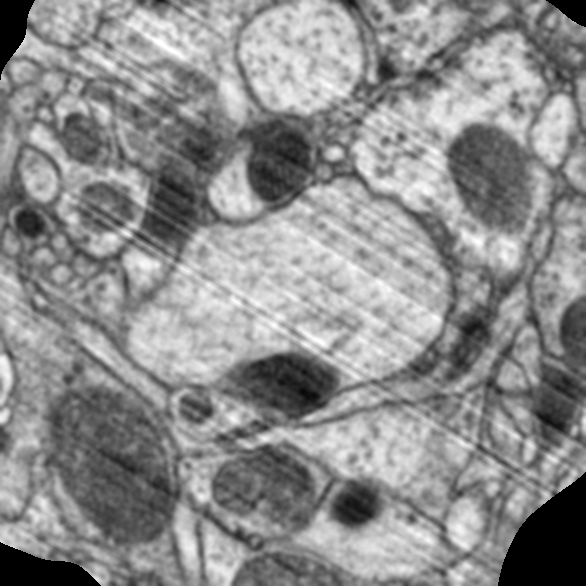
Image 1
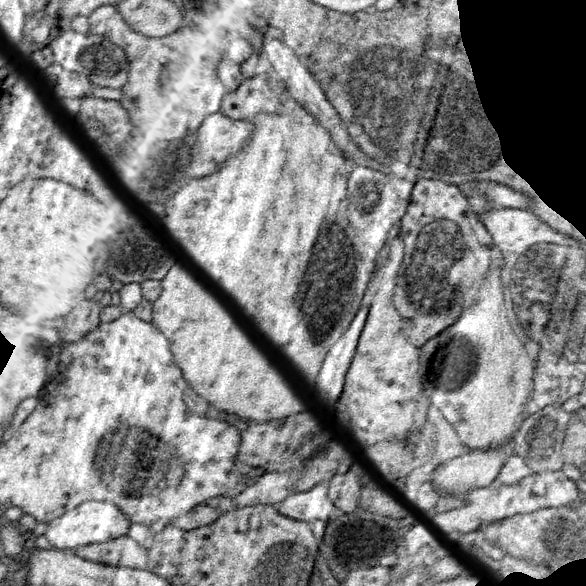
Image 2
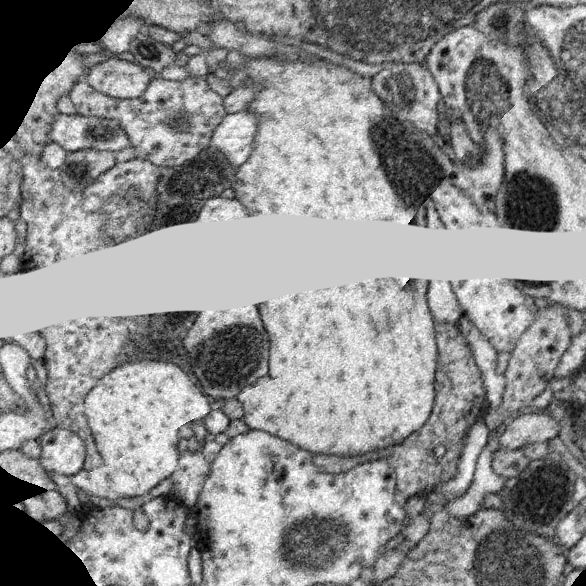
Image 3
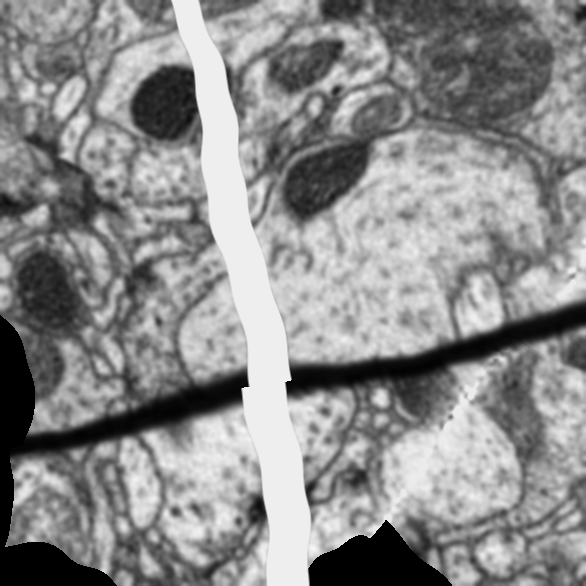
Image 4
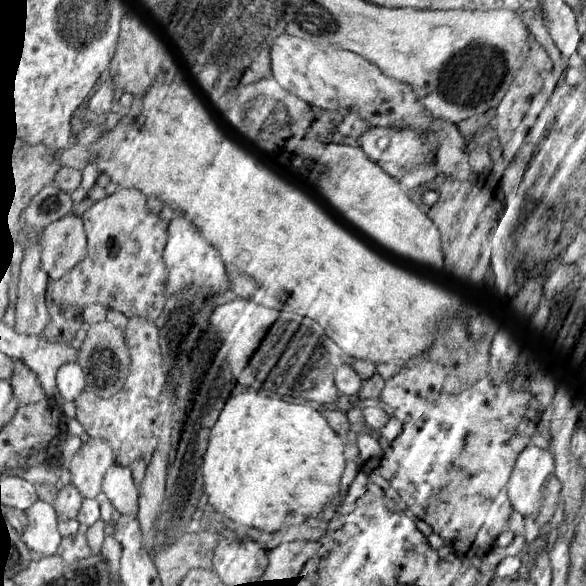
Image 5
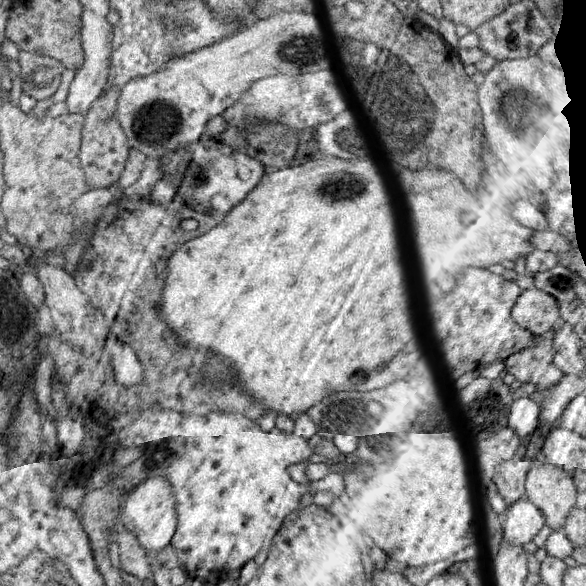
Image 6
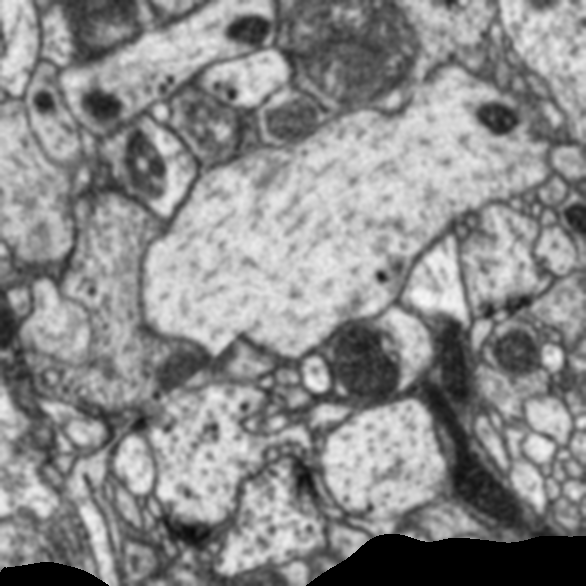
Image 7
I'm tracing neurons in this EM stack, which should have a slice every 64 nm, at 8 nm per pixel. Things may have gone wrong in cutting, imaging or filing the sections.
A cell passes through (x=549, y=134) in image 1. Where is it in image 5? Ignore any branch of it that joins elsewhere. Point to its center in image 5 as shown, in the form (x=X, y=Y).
(x=531, y=471)

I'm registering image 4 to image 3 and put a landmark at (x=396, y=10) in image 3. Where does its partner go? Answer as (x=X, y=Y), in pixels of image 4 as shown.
(x=454, y=53)

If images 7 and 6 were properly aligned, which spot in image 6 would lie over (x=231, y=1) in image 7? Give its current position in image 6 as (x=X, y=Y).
(x=291, y=20)

